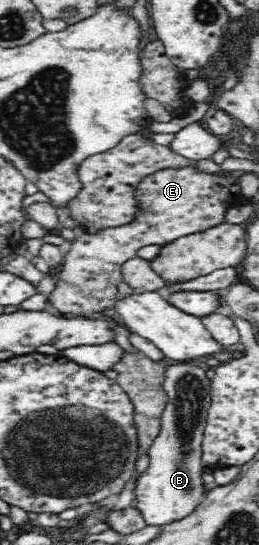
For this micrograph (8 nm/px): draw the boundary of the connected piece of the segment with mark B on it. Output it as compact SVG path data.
M167 362L165 391L168 402L161 416L161 427L148 449L149 466L136 481L135 501L132 504L144 518L147 526L162 526L191 516L205 499L202 441L206 415L211 403L211 381L201 367Z

